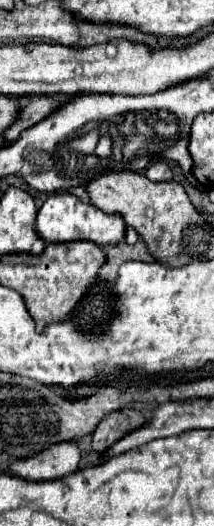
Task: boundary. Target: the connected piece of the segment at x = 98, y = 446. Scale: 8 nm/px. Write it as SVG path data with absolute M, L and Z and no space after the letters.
M134 411L134 417L130 417L128 413L114 413L106 419L100 421L100 425L94 431L94 439L92 439L92 449L98 455L104 455L106 451L110 451L112 443L116 443L118 439L122 439L124 435L132 433L134 429L140 429L146 425L146 419L142 413Z

